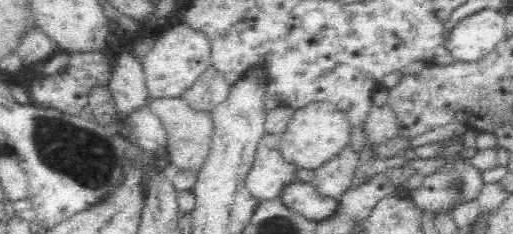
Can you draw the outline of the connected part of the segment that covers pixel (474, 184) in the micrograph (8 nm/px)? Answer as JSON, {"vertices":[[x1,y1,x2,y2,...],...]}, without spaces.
{"vertices":[[454,136,439,143,445,143,445,150,436,158,441,158,445,164,435,173,424,176,420,187,407,192,408,197,415,203,417,208,433,215,439,214,439,212,452,212,455,206,477,199,485,184,481,177,481,172,473,166,471,160,461,158,461,153,465,152,466,149,463,137]]}

